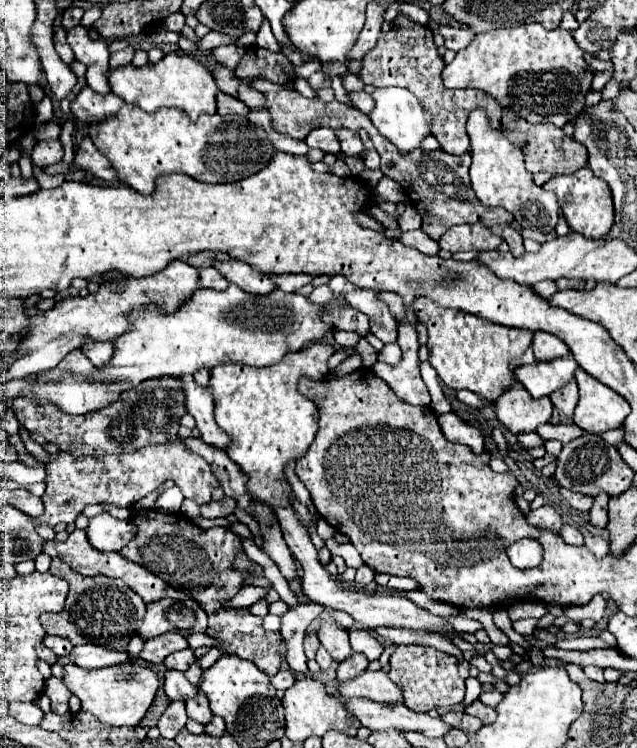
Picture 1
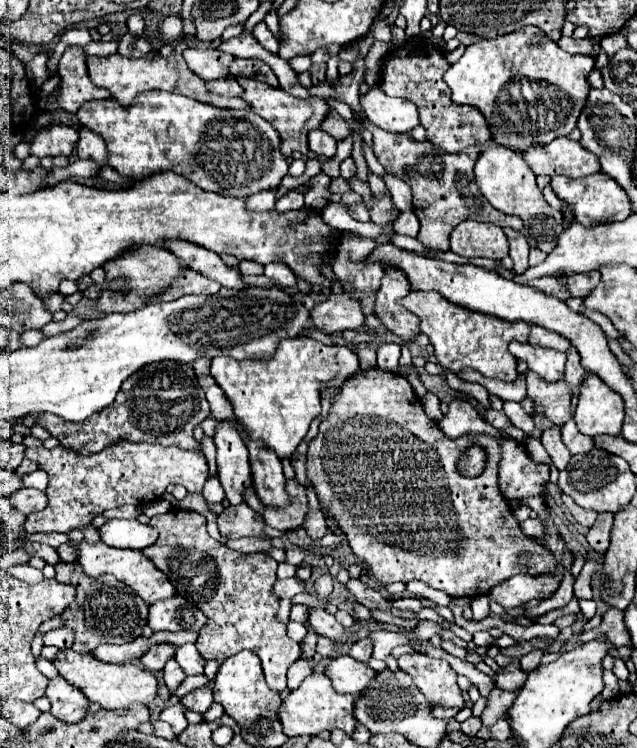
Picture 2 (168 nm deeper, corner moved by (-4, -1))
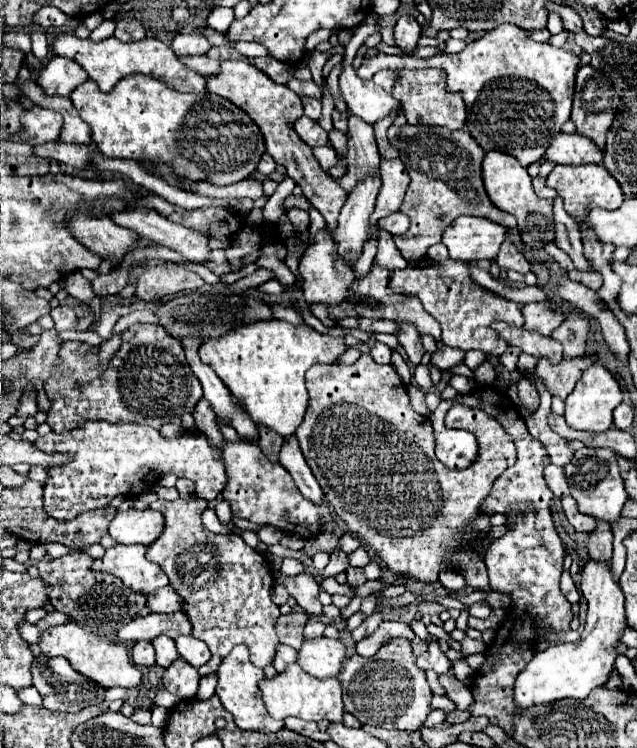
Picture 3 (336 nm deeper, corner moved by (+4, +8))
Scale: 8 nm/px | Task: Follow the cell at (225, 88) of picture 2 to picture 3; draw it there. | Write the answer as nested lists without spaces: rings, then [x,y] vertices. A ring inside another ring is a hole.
[[[194,55],[194,57],[180,57],[180,61],[190,67],[192,71],[204,75],[204,77],[210,77],[210,75],[218,75],[220,73],[220,61],[214,61],[206,55]]]

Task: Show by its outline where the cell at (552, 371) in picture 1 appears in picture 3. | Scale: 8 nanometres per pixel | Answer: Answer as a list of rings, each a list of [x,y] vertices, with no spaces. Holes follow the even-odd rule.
[[[496,321],[496,323],[492,323],[492,327],[508,341],[508,345],[520,347],[524,353],[528,353],[528,355],[532,355],[536,359],[546,357],[550,363],[560,363],[562,361],[562,347],[552,337],[536,335],[532,331],[512,327],[512,325],[504,323],[504,321]]]

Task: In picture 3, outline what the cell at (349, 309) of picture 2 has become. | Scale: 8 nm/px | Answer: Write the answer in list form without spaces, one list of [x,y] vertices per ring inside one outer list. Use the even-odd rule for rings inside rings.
[[[328,229],[320,231],[316,235],[316,243],[312,247],[306,247],[302,259],[300,259],[300,267],[298,267],[302,279],[304,279],[304,285],[302,285],[302,291],[304,291],[304,299],[308,305],[340,305],[346,301],[346,295],[348,295],[348,289],[354,281],[354,271],[340,263],[340,255],[336,255],[336,245],[332,243],[332,239],[328,239]]]

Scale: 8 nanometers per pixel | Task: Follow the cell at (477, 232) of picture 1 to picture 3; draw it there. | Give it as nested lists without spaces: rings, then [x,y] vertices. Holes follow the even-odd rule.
[[[462,215],[446,227],[442,243],[448,247],[450,259],[472,263],[478,259],[494,259],[504,235],[506,229],[494,221]]]

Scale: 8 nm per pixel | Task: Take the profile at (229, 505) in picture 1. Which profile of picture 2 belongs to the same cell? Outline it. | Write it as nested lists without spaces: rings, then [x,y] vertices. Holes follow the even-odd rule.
[[[248,504],[230,506],[218,516],[218,528],[224,538],[280,538],[282,532],[270,528],[258,512],[254,512]]]

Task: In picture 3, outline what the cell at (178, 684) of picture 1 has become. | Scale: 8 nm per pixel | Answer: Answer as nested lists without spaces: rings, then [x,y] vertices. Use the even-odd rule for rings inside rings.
[[[160,635],[160,637],[156,637],[156,639],[152,641],[152,645],[154,645],[154,649],[156,649],[156,665],[168,669],[168,667],[178,659],[176,645],[174,645],[174,641],[172,641],[170,637]]]

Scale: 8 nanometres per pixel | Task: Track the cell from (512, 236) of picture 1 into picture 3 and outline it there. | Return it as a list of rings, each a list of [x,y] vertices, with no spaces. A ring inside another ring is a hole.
[[[508,229],[508,233],[506,233],[506,239],[504,239],[504,243],[502,243],[502,247],[500,247],[500,253],[498,253],[498,265],[504,269],[504,271],[508,271],[508,269],[514,269],[514,271],[518,271],[518,273],[528,273],[530,271],[530,263],[526,261],[526,257],[518,251],[518,247],[516,247],[516,243],[512,241],[512,231]]]

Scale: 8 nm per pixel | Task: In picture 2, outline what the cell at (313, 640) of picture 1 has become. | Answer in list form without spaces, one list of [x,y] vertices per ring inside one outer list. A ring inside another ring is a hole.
[[[308,628],[306,638],[300,642],[300,648],[302,648],[302,652],[306,654],[306,658],[312,658],[312,656],[316,654],[316,640],[318,640],[316,632],[312,632],[312,628]]]

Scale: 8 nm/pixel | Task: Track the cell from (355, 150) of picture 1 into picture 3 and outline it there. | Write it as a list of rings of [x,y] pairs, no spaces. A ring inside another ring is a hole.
[[[304,97],[302,103],[304,103],[304,113],[306,113],[310,119],[318,121],[320,115],[322,115],[322,103],[320,103],[318,99],[312,99],[312,97]]]

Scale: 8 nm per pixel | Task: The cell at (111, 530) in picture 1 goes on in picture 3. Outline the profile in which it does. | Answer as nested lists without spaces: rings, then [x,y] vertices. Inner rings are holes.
[[[128,509],[128,511],[120,511],[110,521],[108,535],[116,543],[124,543],[124,545],[132,545],[132,543],[150,545],[154,539],[158,539],[162,529],[164,529],[164,517],[158,511]]]

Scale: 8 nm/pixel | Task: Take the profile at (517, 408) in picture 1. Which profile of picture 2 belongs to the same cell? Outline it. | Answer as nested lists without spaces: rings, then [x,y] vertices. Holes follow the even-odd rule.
[[[526,372],[526,386],[528,396],[534,400],[534,412],[544,412],[554,424],[562,426],[568,418],[572,418],[572,390],[568,388],[566,380],[546,382],[540,380],[534,372]]]

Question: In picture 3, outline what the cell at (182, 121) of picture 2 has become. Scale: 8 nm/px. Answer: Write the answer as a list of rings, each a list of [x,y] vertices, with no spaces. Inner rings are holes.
[[[130,75],[110,93],[100,91],[88,79],[72,91],[70,99],[90,125],[92,141],[106,157],[164,163],[176,175],[192,181],[208,181],[212,185],[238,183],[256,171],[256,161],[266,151],[258,125],[228,99],[212,93],[178,93],[154,77]]]

